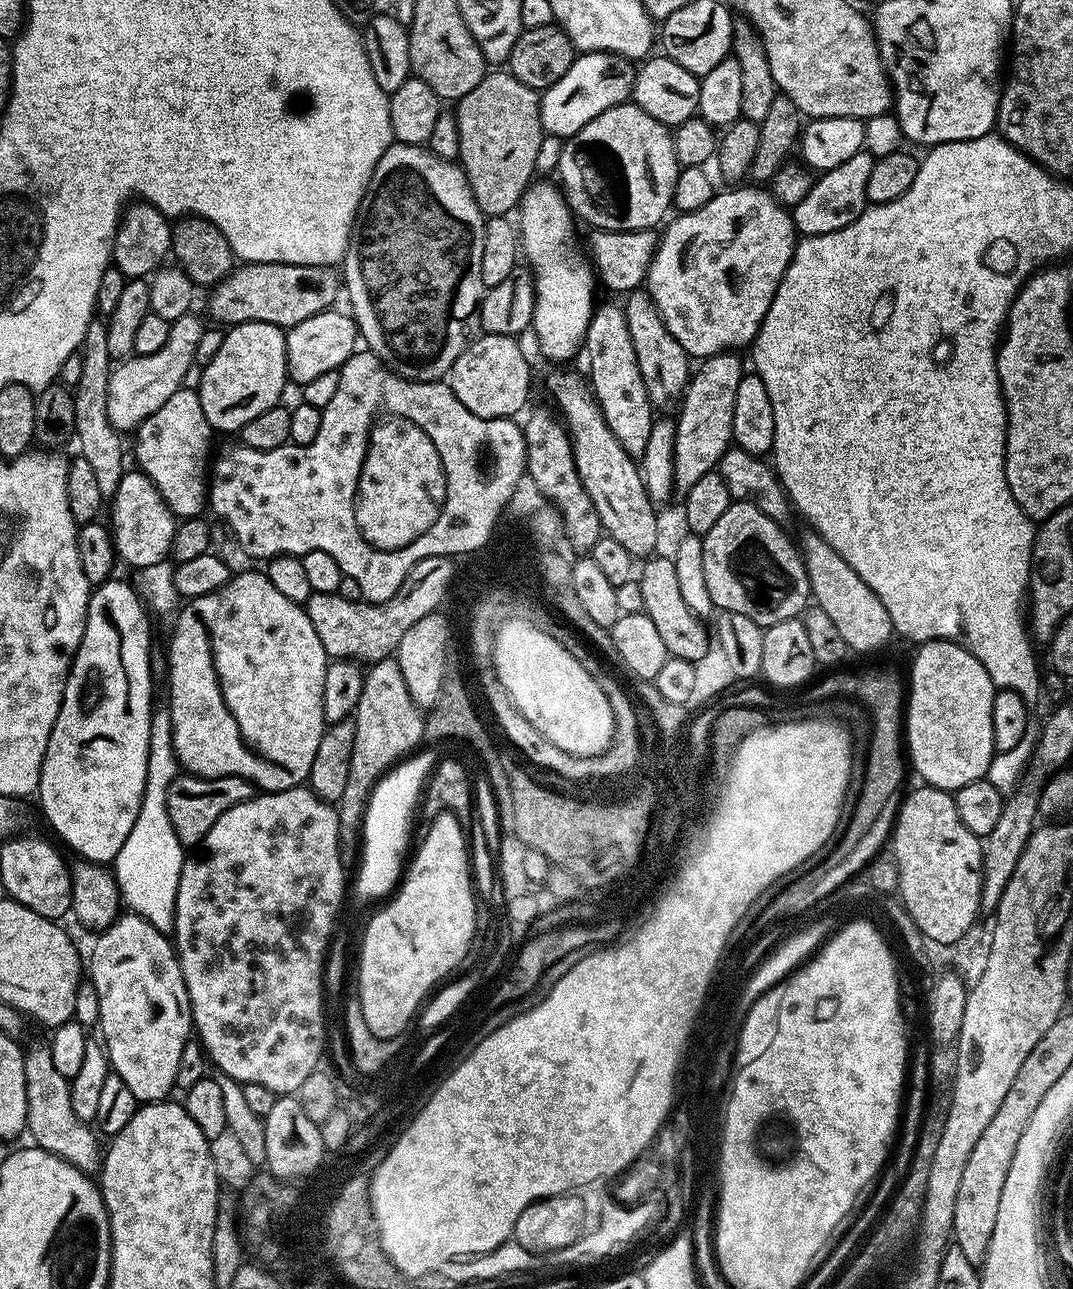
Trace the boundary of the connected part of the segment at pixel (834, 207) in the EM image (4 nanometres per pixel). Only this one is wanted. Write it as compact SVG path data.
M866 151L854 154L854 158L846 158L842 166L834 166L830 171L817 175L806 198L791 209L792 220L796 223L797 233L801 237L830 234L834 230L842 230L842 226L850 226L869 207L866 194L866 181L870 178L874 157Z

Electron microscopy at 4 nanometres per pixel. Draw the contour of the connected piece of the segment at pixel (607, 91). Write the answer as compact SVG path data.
M585 52L551 86L543 89L540 98L540 121L549 136L567 138L578 134L586 122L594 122L598 114L625 103L632 95L637 65L613 52Z

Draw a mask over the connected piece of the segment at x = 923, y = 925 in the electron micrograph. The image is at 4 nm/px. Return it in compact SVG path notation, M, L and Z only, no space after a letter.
M919 786L900 804L890 851L898 858L899 903L924 935L925 941L953 946L981 915L980 895L984 877L981 837L966 830L958 818L951 791Z

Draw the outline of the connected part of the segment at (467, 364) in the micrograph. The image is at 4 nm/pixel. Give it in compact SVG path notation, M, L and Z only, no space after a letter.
M484 332L477 335L462 350L462 354L458 354L446 380L451 384L458 402L462 402L462 406L466 406L470 414L478 414L487 420L502 420L515 417L515 412L523 413L529 407L527 404L528 391L532 388L532 368L524 357L524 348L520 342L514 336Z

